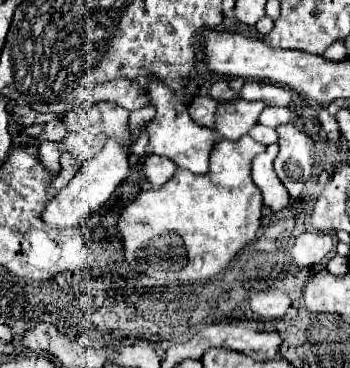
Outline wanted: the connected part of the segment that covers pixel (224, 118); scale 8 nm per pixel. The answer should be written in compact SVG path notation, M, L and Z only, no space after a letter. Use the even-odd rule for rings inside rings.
M242 98L220 104L216 112L216 130L226 140L238 140L250 132L262 110L264 102L248 102Z

